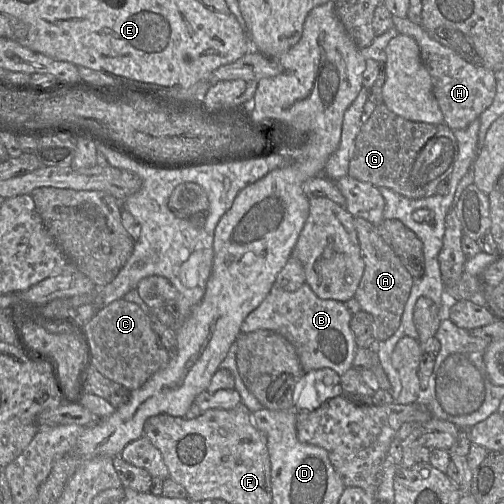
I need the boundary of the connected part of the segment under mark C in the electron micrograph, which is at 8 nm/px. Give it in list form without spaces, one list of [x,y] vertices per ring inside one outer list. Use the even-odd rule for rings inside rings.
[[[124,298],[99,310],[83,329],[92,352],[93,367],[104,377],[121,384],[129,391],[142,387],[169,363],[172,355],[153,331],[148,309]]]

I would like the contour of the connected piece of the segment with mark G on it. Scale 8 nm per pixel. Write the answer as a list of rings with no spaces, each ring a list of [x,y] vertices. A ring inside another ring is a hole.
[[[384,104],[376,106],[368,121],[362,125],[354,143],[348,175],[375,187],[386,187],[410,199],[436,194],[436,187],[452,173],[458,156],[458,144],[454,132],[445,123],[428,124],[413,122],[390,111]]]

